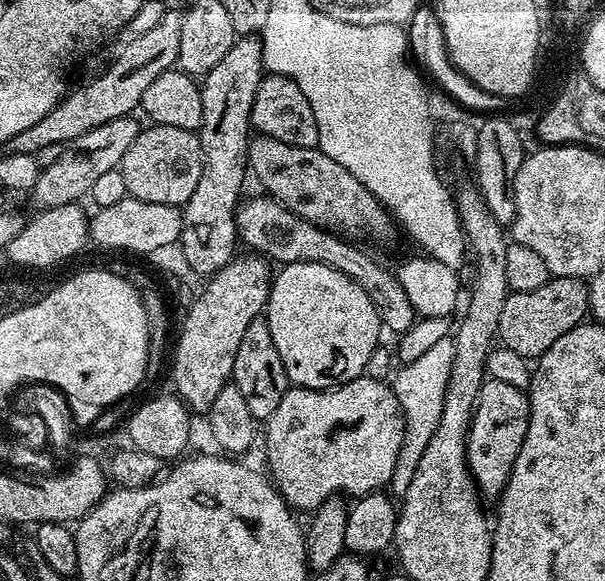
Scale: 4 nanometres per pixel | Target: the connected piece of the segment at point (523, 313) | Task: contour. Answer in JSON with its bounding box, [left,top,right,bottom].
[497,276,589,359]

